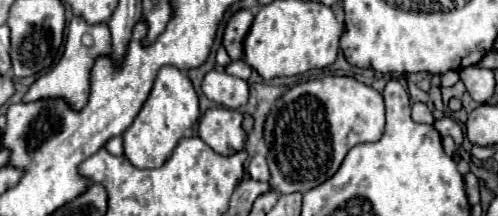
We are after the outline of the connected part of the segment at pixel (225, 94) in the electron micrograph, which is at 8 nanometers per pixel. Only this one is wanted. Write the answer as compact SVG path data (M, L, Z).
M214 69L204 77L204 95L228 109L238 109L248 101L248 83L240 77L228 75L222 69Z

